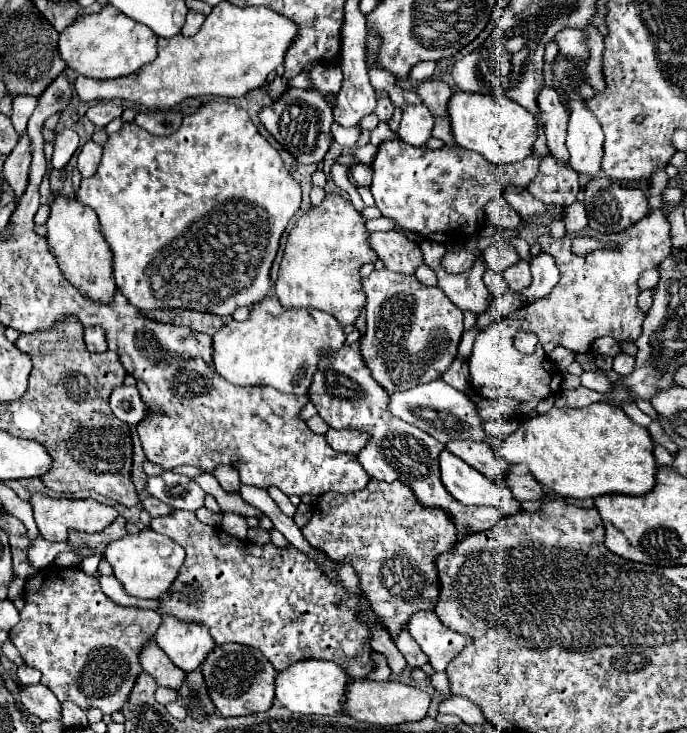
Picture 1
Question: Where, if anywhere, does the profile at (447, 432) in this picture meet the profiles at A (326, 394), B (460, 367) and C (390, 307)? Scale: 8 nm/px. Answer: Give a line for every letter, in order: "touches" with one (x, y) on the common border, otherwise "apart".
A: touches (412, 424)
B: touches (451, 385)
C: touches (415, 386)

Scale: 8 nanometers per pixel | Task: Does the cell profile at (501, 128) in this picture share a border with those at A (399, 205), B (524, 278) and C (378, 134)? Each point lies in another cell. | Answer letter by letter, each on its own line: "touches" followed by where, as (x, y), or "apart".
A: touches (488, 159)
B: apart
C: apart

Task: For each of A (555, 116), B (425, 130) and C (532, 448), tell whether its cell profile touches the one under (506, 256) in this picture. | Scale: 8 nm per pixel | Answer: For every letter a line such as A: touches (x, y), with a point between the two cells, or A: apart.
A: apart
B: apart
C: apart

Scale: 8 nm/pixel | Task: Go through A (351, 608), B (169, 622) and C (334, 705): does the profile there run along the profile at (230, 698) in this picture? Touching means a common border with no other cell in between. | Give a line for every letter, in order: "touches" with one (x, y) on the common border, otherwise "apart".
A: touches (254, 648)
B: touches (207, 654)
C: touches (274, 688)

